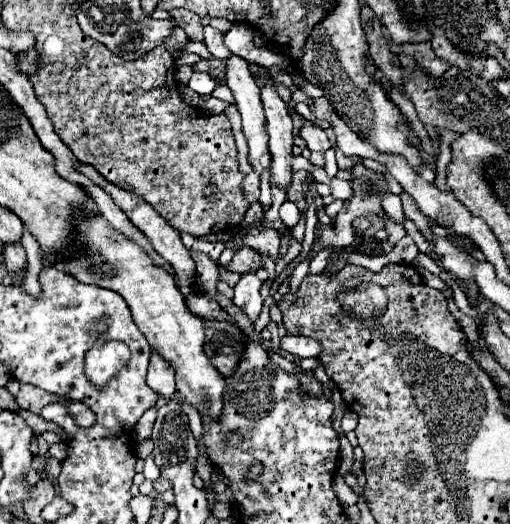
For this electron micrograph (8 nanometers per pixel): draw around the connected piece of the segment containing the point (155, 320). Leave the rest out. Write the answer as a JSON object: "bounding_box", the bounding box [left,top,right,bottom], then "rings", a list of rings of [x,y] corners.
{"bounding_box":[64,215,226,421],"rings":[[[100,215],[82,221],[76,233],[76,243],[70,245],[66,253],[64,271],[72,273],[82,283],[92,283],[120,293],[132,311],[136,327],[146,335],[150,347],[174,367],[178,395],[188,405],[196,407],[202,417],[218,421],[222,415],[226,379],[208,361],[204,353],[204,319],[188,309],[174,275],[156,269],[146,251],[128,243],[128,239],[118,235],[118,231],[112,231],[110,223]]]}

